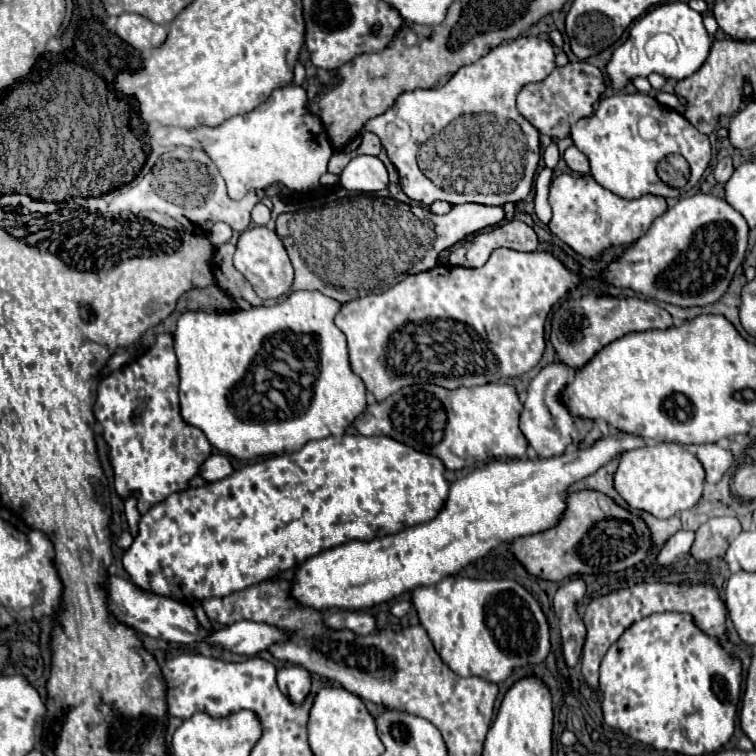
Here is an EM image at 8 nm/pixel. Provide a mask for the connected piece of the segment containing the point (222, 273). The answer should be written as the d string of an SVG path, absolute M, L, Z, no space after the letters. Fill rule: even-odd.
M230 242L216 248L214 258L212 258L212 272L214 272L216 284L222 290L226 290L228 294L248 300L252 306L270 306L272 302L258 298L256 292L252 290L252 286L248 284L248 280L244 276L240 276L240 272L234 268L232 257L235 250L235 245Z

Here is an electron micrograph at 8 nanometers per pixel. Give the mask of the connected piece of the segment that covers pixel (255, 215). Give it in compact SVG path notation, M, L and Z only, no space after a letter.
M262 202L256 204L254 210L252 210L252 220L254 220L256 224L260 224L260 226L268 224L268 220L270 220L270 210L268 210Z

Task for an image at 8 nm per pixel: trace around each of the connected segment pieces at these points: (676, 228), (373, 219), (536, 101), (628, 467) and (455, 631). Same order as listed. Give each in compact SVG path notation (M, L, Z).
M696 192L656 218L648 234L632 244L624 258L612 262L602 278L674 306L714 304L728 290L736 268L744 262L746 242L748 224L744 216L720 196Z
M364 194L350 196L340 202L326 204L320 208L283 213L277 218L277 234L284 242L294 268L295 276L291 291L318 290L338 302L350 302L368 294L378 294L392 288L408 274L418 274L436 266L438 254L466 236L500 224L504 220L502 206L484 204L458 204L446 216L434 216L422 206L398 204L392 198L368 198Z
M568 62L564 68L554 68L544 82L524 86L518 94L518 110L540 134L558 142L570 136L570 126L574 122L588 118L594 112L594 106L600 102L606 88L608 84L602 70L588 62Z
M658 442L652 446L628 450L620 456L618 470L614 474L614 488L634 510L646 510L656 518L670 518L682 510L692 508L704 490L704 466L702 462L676 442Z
M446 576L440 584L418 586L412 590L412 604L420 624L428 632L442 662L460 676L482 676L490 682L502 682L514 668L544 662L550 652L548 622L536 598L514 580L472 580L464 576Z

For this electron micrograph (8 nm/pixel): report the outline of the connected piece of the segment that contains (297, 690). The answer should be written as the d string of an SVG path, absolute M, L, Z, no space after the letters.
M286 666L276 674L278 688L284 696L292 700L292 704L302 706L310 696L310 672L302 666Z

